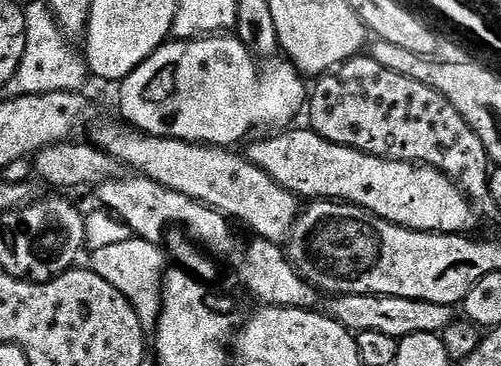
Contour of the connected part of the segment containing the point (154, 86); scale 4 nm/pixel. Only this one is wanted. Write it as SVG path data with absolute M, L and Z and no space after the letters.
M214 34L211 36L199 37L196 40L175 40L171 39L169 42L161 44L152 55L144 61L140 66L136 66L136 70L132 70L132 74L128 74L125 80L121 81L120 88L122 93L118 96L118 104L122 107L121 119L125 121L131 129L137 130L148 136L170 136L173 140L188 140L197 142L199 144L208 144L211 146L234 146L237 140L242 139L250 129L262 124L264 126L272 126L278 124L277 127L287 127L300 112L305 109L308 102L308 86L306 88L299 72L288 62L282 60L283 58L271 61L263 74L258 72L256 66L256 58L251 55L247 47L238 40L236 36L228 34L220 35Z

